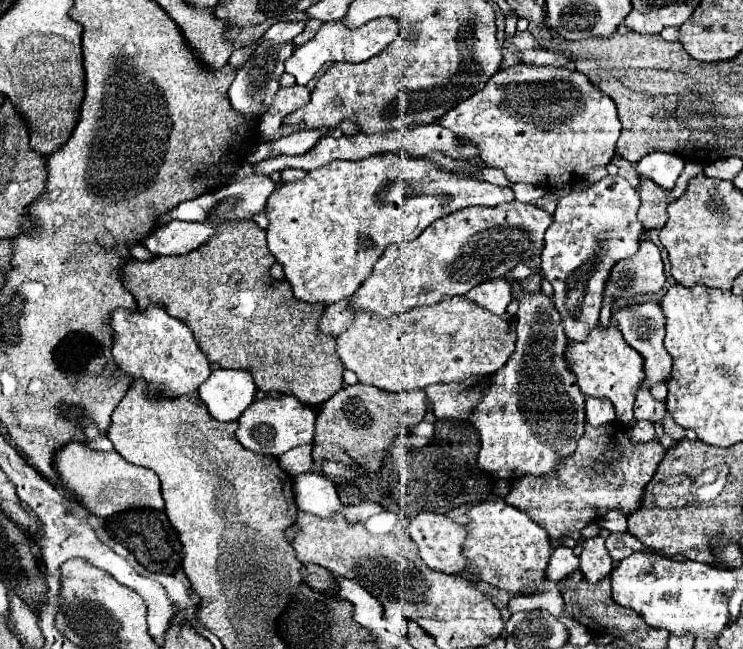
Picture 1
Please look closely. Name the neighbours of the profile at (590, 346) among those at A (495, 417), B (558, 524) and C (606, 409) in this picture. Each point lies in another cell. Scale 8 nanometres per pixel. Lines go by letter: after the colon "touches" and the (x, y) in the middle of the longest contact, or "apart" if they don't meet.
A: touches (573, 372)
B: touches (622, 421)
C: touches (609, 401)

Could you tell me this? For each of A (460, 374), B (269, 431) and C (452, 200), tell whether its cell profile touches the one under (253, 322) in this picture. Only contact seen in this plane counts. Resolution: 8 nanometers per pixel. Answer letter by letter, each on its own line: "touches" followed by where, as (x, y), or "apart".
A: touches (337, 353)
B: touches (299, 399)
C: touches (302, 299)

